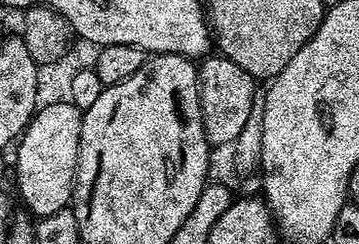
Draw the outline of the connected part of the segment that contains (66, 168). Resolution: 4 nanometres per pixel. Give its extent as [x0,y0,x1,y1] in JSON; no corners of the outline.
[16,100,82,218]

